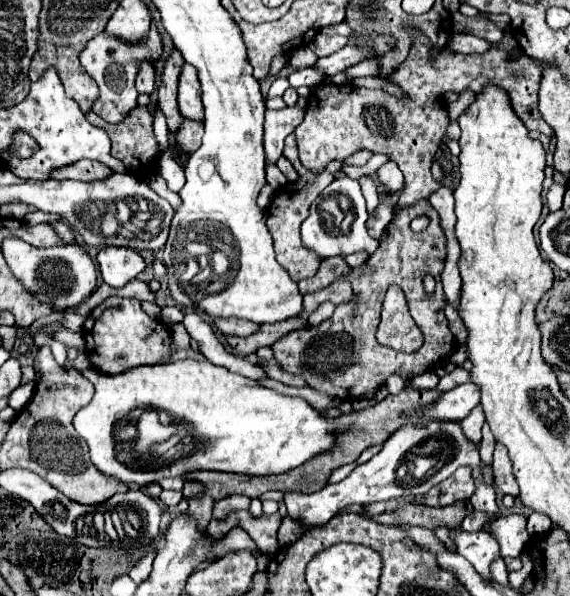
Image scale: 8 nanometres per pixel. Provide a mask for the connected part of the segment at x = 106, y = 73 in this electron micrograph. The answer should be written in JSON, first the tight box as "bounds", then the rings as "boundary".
{"bounds":[81,23,163,123],"boundary":[[[153,23],[149,29],[149,37],[145,37],[145,43],[127,43],[119,37],[109,35],[107,31],[99,33],[89,41],[89,45],[81,53],[81,65],[83,69],[95,79],[99,85],[99,97],[93,101],[91,111],[103,117],[107,123],[121,123],[131,109],[137,107],[137,89],[135,89],[135,77],[141,69],[141,63],[147,59],[149,63],[157,63],[163,53],[163,43],[157,25]]]}

